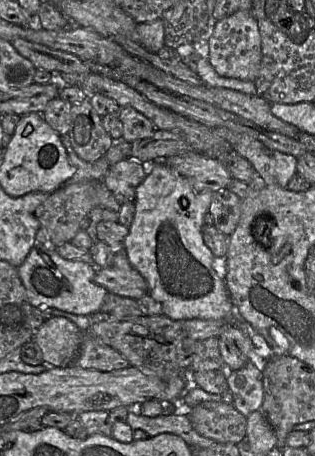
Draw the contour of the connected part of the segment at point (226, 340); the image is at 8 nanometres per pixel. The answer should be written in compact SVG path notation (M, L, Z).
M229 325L218 336L218 341L226 369L236 371L251 361L262 371L266 360L256 355L250 337L242 330Z

